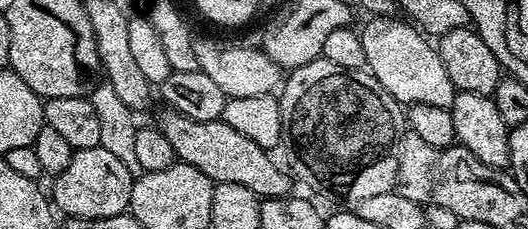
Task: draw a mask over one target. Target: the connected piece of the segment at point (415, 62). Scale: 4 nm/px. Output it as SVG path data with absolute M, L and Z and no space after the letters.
M371 16L366 20L358 35L361 48L365 48L366 69L379 81L381 88L400 104L433 104L436 108L450 110L457 91L432 39L399 16Z

